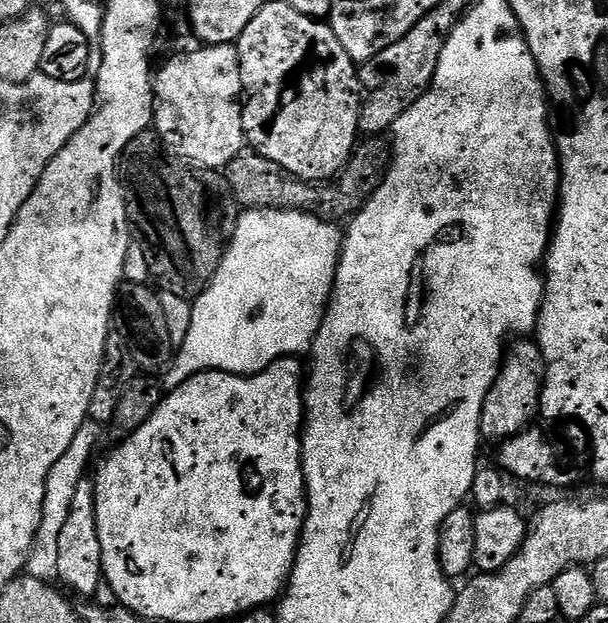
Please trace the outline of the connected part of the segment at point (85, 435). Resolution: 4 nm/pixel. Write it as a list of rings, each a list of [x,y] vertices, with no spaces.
[[[90,420],[83,422],[77,436],[73,438],[73,444],[65,452],[65,456],[61,456],[61,460],[57,460],[57,464],[53,466],[53,472],[49,472],[49,480],[45,488],[43,515],[35,543],[27,557],[26,577],[36,578],[48,584],[54,583],[58,579],[57,543],[61,536],[61,527],[65,524],[66,517],[69,516],[69,508],[73,508],[73,492],[77,492],[77,484],[88,477],[87,465],[91,462],[91,453],[98,448],[103,434],[105,438],[105,430],[100,423]]]

